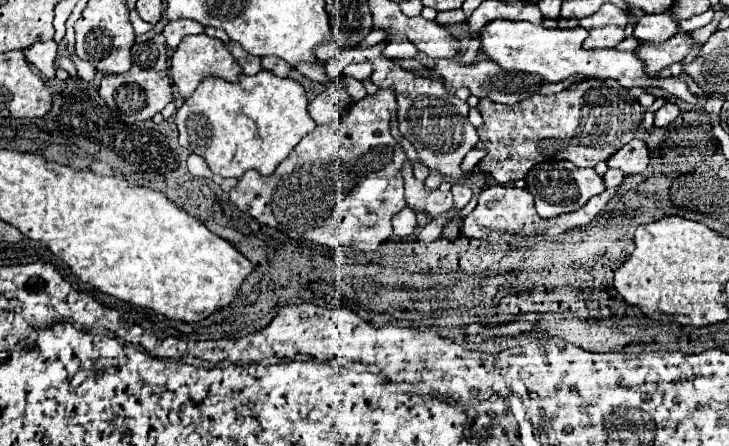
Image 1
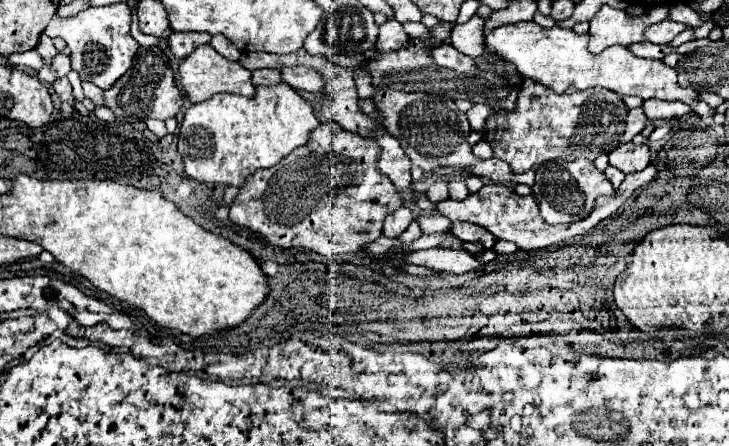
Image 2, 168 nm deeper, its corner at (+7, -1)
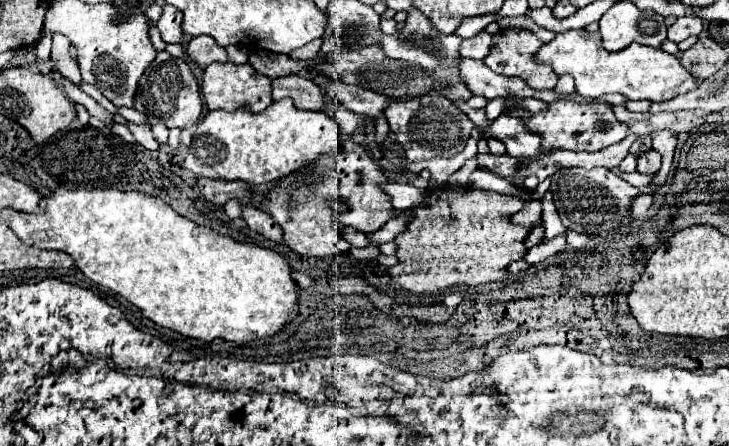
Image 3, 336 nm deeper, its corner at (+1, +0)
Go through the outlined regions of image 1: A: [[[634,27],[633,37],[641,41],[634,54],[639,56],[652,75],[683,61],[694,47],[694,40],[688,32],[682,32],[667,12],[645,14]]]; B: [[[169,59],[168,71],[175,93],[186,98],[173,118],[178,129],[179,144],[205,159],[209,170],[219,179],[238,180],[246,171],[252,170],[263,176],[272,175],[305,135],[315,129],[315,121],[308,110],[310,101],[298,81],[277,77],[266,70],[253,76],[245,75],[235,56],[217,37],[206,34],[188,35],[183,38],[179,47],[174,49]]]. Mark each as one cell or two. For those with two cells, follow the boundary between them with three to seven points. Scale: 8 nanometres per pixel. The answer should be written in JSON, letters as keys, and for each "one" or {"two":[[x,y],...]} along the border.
{"A":{"two":[[681,32],[659,43],[647,42],[641,44]]},"B":{"two":[[243,73],[236,82],[229,82],[218,77],[208,77],[188,98]]}}

